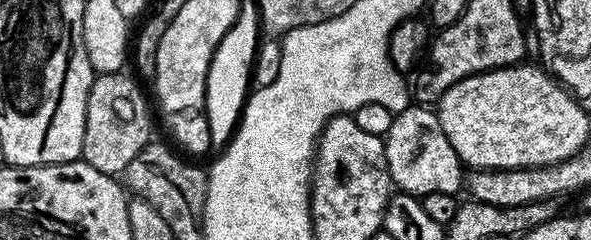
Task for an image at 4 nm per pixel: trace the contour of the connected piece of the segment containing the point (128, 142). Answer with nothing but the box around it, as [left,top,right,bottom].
[81,72,150,176]

